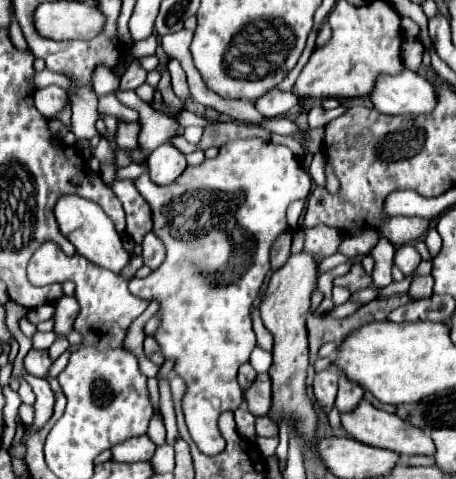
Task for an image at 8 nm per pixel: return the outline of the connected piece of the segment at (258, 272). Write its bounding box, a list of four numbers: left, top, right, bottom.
[130,139,312,455]

